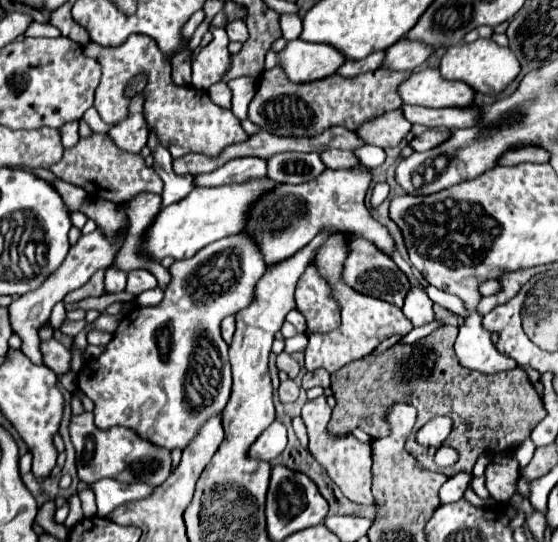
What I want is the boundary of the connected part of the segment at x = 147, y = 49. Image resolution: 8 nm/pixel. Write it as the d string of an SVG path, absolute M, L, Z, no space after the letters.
M133 33L123 45L115 49L103 49L101 45L89 43L87 49L83 47L85 57L97 59L101 65L101 83L95 91L95 109L99 111L101 119L105 123L119 123L127 117L129 113L129 99L123 97L123 89L127 87L127 81L139 73L147 73L147 89L143 91L145 95L145 121L149 129L157 131L157 137L163 141L167 151L171 153L173 159L183 157L187 153L203 153L209 157L219 155L227 145L247 141L247 133L239 125L239 119L227 111L217 107L207 91L195 89L191 85L177 87L171 81L171 65L169 61L163 61L161 49L151 41L147 35Z

